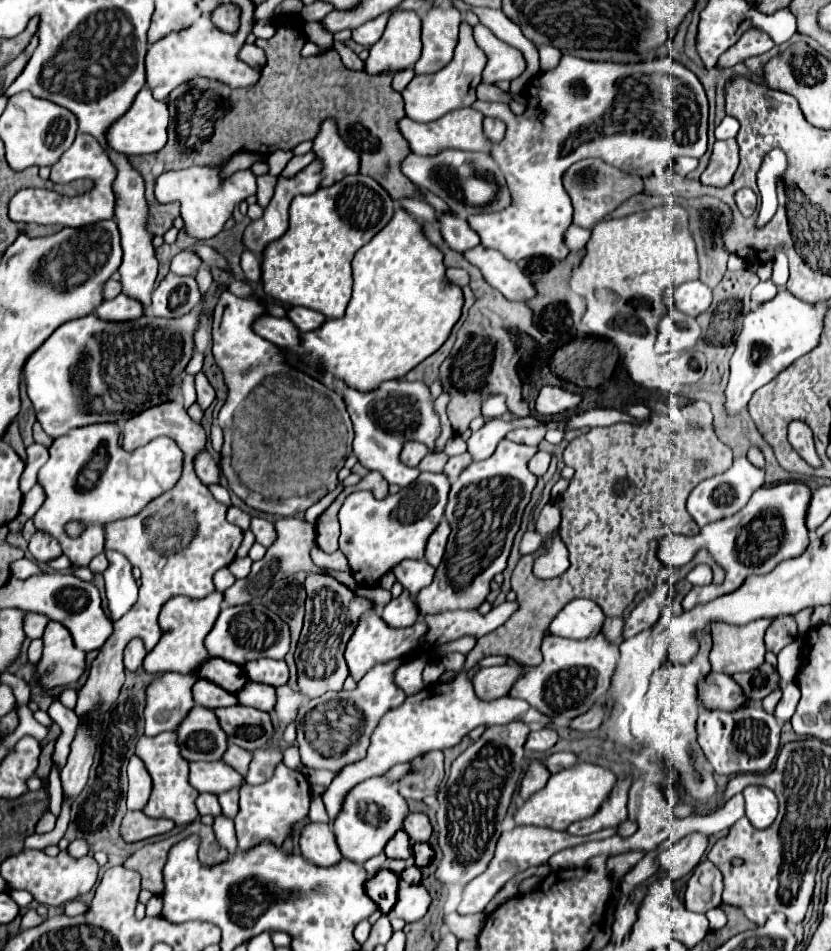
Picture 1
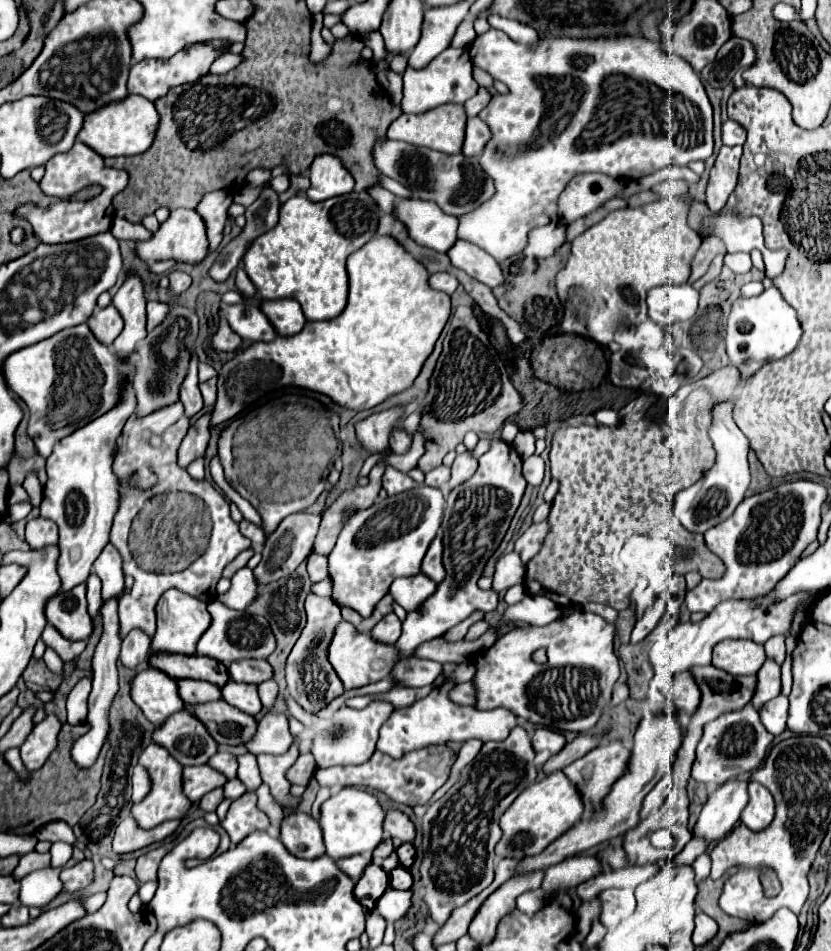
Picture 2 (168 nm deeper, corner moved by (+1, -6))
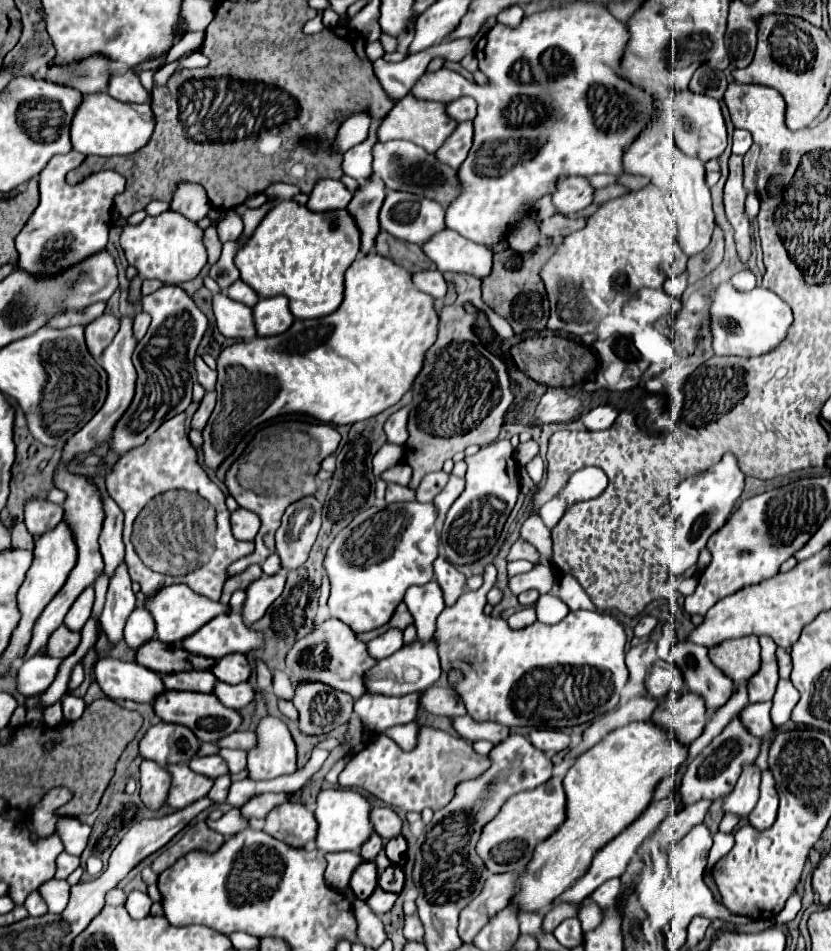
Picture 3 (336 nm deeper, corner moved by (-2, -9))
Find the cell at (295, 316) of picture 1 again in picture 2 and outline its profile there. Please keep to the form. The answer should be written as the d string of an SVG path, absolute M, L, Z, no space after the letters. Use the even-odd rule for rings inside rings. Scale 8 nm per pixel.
M263 300L259 308L281 336L291 336L305 326L305 316L297 300Z

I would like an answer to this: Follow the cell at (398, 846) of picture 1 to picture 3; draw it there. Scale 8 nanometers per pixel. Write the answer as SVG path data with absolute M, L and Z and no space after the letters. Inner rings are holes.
M372 835L372 839L368 839L368 843L364 843L364 847L360 849L360 855L364 861L374 861L376 855L382 851L384 843L380 835Z

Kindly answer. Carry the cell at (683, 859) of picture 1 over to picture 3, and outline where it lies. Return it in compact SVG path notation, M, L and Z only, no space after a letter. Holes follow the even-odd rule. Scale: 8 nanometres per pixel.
M744 767L734 789L722 797L722 811L734 813L736 817L746 819L748 811L752 811L752 807L756 807L758 785L760 785L758 767Z

